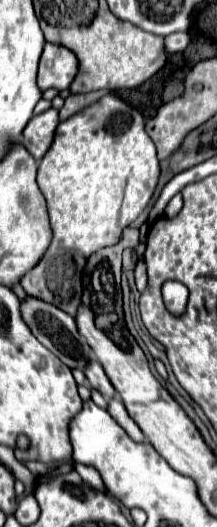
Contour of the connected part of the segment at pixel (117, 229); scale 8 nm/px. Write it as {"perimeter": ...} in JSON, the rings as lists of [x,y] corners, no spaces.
{"perimeter":[[[104,95],[94,105],[82,109],[68,121],[62,121],[56,129],[56,137],[38,167],[38,185],[48,201],[50,225],[54,239],[44,259],[22,279],[22,287],[30,297],[38,297],[56,305],[64,313],[76,317],[82,299],[82,271],[88,257],[102,249],[122,241],[122,233],[130,227],[154,197],[160,179],[160,161],[156,157],[154,141],[144,131],[144,117],[116,95]]]}

